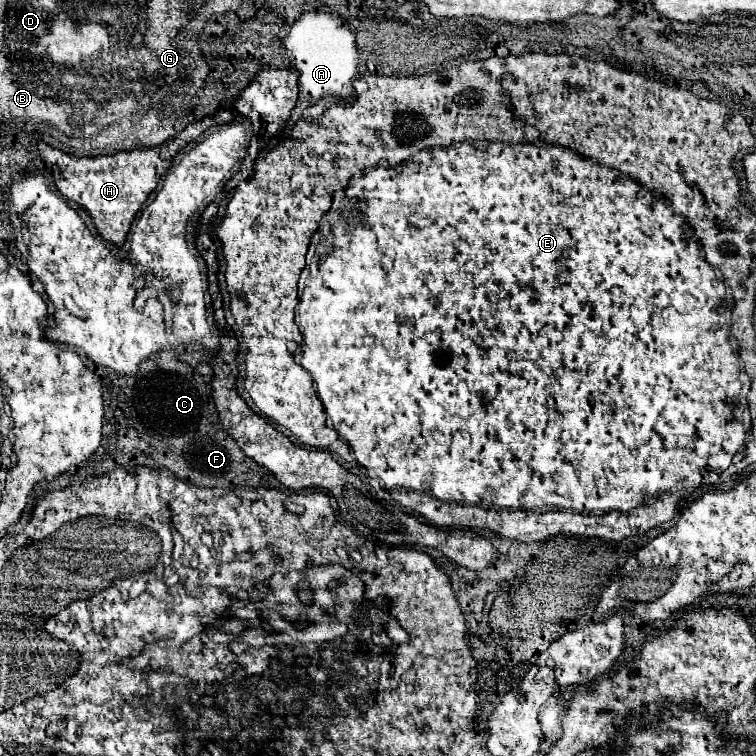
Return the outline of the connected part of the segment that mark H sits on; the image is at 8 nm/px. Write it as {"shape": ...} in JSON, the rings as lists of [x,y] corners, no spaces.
{"shape":[[[204,120],[188,126],[176,138],[156,146],[156,148],[138,148],[132,152],[116,152],[114,156],[96,156],[96,158],[76,158],[62,150],[56,150],[44,142],[38,142],[38,152],[44,162],[48,162],[52,170],[54,184],[58,192],[88,210],[92,216],[98,234],[116,244],[124,246],[126,234],[136,212],[148,200],[148,196],[156,189],[161,178],[171,167],[172,160],[178,150],[182,150],[192,138],[196,138],[204,130]]]}

